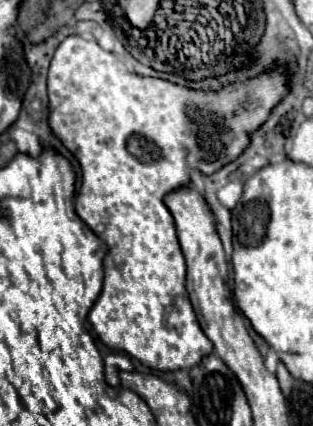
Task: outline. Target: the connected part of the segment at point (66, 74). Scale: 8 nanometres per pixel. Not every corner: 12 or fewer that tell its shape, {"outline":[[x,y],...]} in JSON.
{"outline":[[93,38],[49,68],[79,218],[89,322],[151,370],[213,352],[163,198],[237,160],[287,64],[219,92]]}

